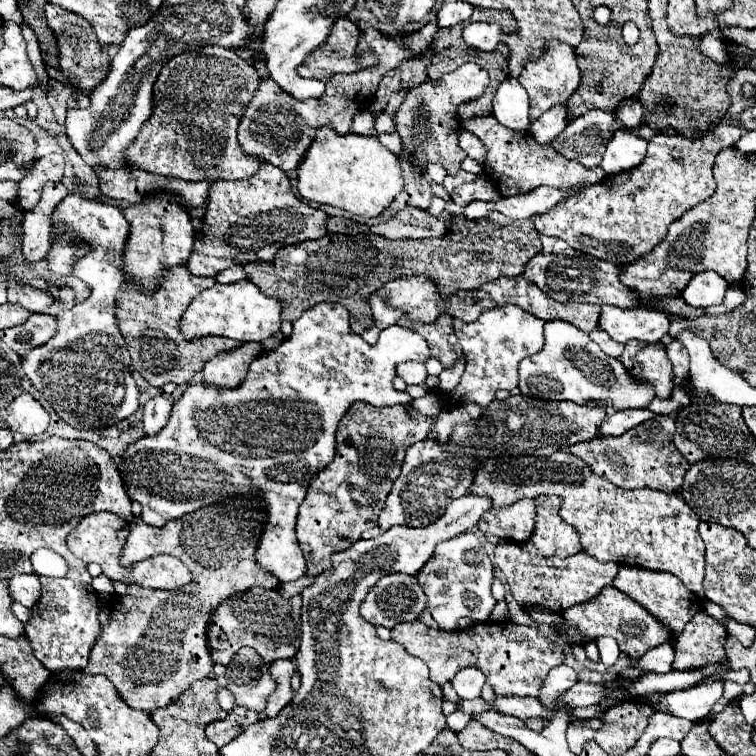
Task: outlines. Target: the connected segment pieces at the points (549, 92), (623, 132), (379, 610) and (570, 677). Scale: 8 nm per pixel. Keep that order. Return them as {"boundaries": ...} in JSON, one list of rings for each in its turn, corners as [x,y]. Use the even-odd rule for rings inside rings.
{"boundaries":[[[[550,41],[548,47],[546,47],[546,53],[540,59],[526,63],[518,81],[530,95],[530,121],[536,121],[552,105],[568,101],[570,95],[578,89],[580,69],[578,69],[578,63],[576,63],[576,53],[560,41]]],[[[618,129],[606,147],[600,167],[606,171],[606,175],[616,175],[620,171],[634,169],[640,163],[644,163],[646,147],[648,147],[646,139],[636,137],[628,129]]],[[[392,573],[392,575],[382,577],[370,589],[364,603],[360,605],[360,613],[366,621],[370,621],[372,625],[388,627],[388,629],[404,621],[416,621],[424,609],[426,609],[426,597],[424,597],[422,587],[418,585],[418,579],[414,575],[402,575],[402,573]]],[[[556,667],[548,673],[538,699],[546,708],[550,708],[574,683],[576,683],[576,673],[572,667]]]]}

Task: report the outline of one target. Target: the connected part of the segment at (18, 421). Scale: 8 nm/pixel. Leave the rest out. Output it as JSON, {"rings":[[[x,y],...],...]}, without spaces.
{"rings":[[[22,393],[6,409],[6,427],[22,435],[44,433],[50,421],[50,413],[30,395]]]}

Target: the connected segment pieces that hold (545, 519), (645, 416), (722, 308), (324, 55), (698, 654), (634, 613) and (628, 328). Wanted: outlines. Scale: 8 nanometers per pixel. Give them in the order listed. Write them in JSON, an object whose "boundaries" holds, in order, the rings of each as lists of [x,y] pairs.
{"boundaries":[[[[556,495],[536,497],[534,533],[524,545],[520,545],[522,549],[526,549],[532,555],[542,555],[542,557],[544,555],[568,557],[582,551],[578,533],[560,517],[560,505],[562,501]]],[[[634,409],[634,411],[610,411],[606,421],[602,423],[600,427],[600,437],[616,437],[616,435],[622,435],[626,433],[628,429],[644,423],[644,421],[650,421],[652,417],[658,417],[654,415],[650,409]]],[[[728,289],[724,301],[722,301],[720,305],[716,305],[716,307],[704,309],[704,313],[706,313],[706,315],[722,315],[722,313],[730,313],[732,309],[736,309],[736,307],[742,305],[744,301],[746,301],[746,295],[744,295],[742,289]]],[[[340,17],[332,23],[328,41],[308,55],[308,65],[302,63],[298,67],[298,75],[328,81],[336,73],[376,67],[376,55],[372,51],[358,53],[358,41],[360,27],[346,17]]],[[[704,611],[696,613],[696,617],[688,621],[682,635],[678,635],[676,639],[676,645],[674,645],[676,655],[672,661],[672,669],[684,671],[686,667],[692,669],[706,663],[724,661],[726,637],[728,637],[728,631],[720,621],[712,619]]],[[[608,585],[596,599],[580,603],[572,609],[566,609],[562,613],[562,617],[568,625],[574,625],[580,631],[580,635],[584,635],[592,641],[598,637],[604,637],[604,635],[614,637],[618,641],[620,651],[630,655],[632,659],[640,659],[646,651],[654,649],[656,645],[660,645],[664,641],[670,641],[670,633],[662,623],[658,623],[646,609],[642,609],[638,603],[634,603],[630,597],[620,593],[612,585]]],[[[602,305],[600,327],[608,331],[614,341],[626,343],[632,339],[644,343],[656,343],[662,335],[668,333],[670,321],[662,311],[654,311],[648,307],[638,309],[620,309],[612,305]]]]}

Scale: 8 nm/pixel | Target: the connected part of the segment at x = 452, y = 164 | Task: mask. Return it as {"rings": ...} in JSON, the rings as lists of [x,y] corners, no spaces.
{"rings":[[[468,63],[458,67],[454,73],[448,73],[436,81],[426,81],[424,85],[416,85],[416,89],[406,93],[400,109],[394,113],[394,125],[402,139],[402,151],[418,173],[424,173],[426,163],[442,165],[448,175],[458,175],[462,171],[460,165],[466,159],[466,153],[458,147],[460,117],[456,107],[464,101],[478,99],[488,81],[488,73],[480,65]]]}

